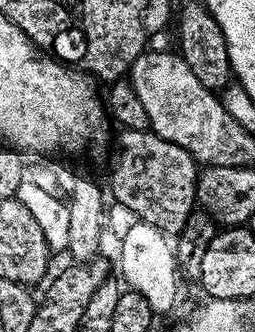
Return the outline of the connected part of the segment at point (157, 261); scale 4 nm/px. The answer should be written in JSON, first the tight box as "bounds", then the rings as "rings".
{"bounds":[119,221,177,314],"rings":[[[138,221],[127,235],[120,238],[121,253],[119,255],[119,272],[122,282],[132,291],[145,299],[154,314],[169,312],[177,301],[177,268],[176,248],[170,238],[161,229]]]}

